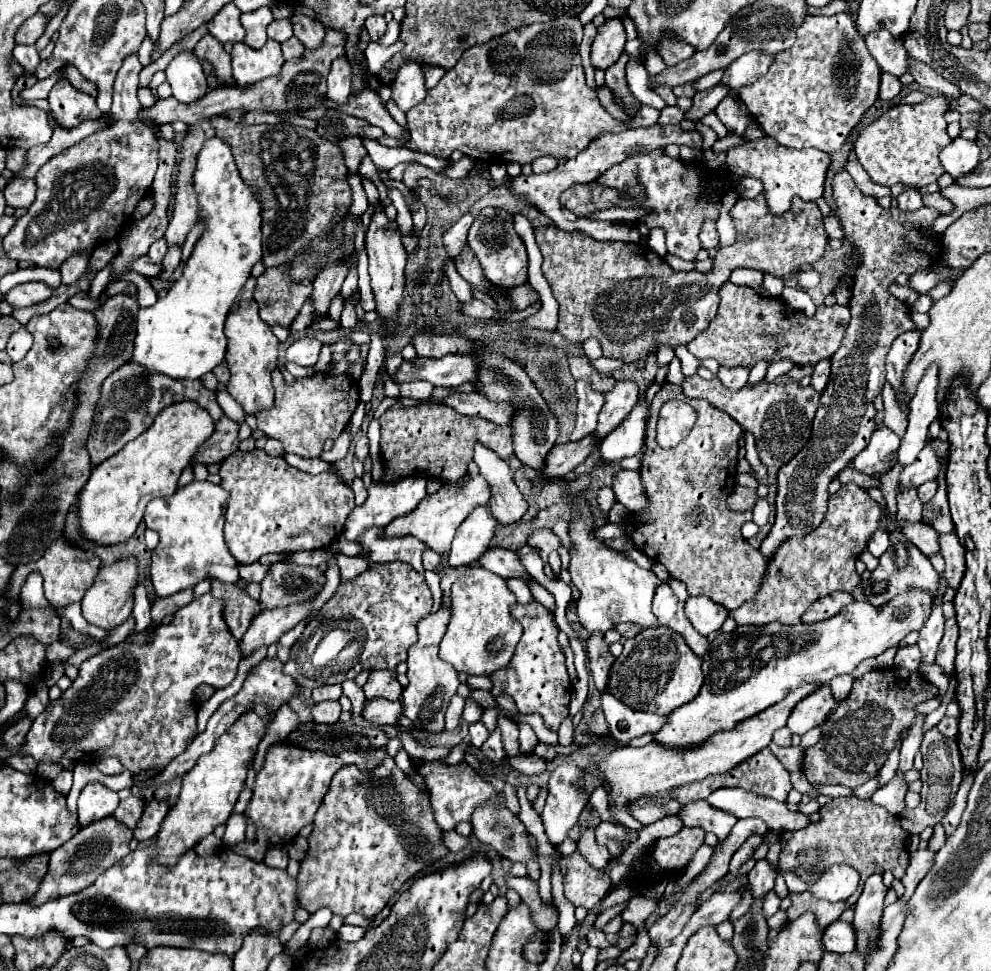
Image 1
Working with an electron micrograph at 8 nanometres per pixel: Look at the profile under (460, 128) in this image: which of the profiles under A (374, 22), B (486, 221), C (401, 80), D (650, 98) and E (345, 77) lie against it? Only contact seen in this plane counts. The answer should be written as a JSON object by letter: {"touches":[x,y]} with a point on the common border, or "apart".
{"A":"apart","B":"apart","C":{"touches":[419,103]},"D":{"touches":[651,106]},"E":"apart"}

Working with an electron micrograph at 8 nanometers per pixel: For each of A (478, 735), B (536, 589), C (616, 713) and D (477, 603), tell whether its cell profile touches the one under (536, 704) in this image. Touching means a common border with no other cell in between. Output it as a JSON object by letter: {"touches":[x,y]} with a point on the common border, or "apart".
{"A":"apart","B":{"touches":[545,607]},"C":"apart","D":{"touches":[516,644]}}

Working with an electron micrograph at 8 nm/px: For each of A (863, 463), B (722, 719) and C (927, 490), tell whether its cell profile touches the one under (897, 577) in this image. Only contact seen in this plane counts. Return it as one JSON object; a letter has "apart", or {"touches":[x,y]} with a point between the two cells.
{"A":"apart","B":{"touches":[895,596]},"C":"apart"}

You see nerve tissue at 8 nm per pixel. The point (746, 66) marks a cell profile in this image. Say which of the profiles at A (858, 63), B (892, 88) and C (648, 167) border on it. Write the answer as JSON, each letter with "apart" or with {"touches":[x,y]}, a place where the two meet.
{"A":{"touches":[759,77]},"B":"apart","C":"apart"}

